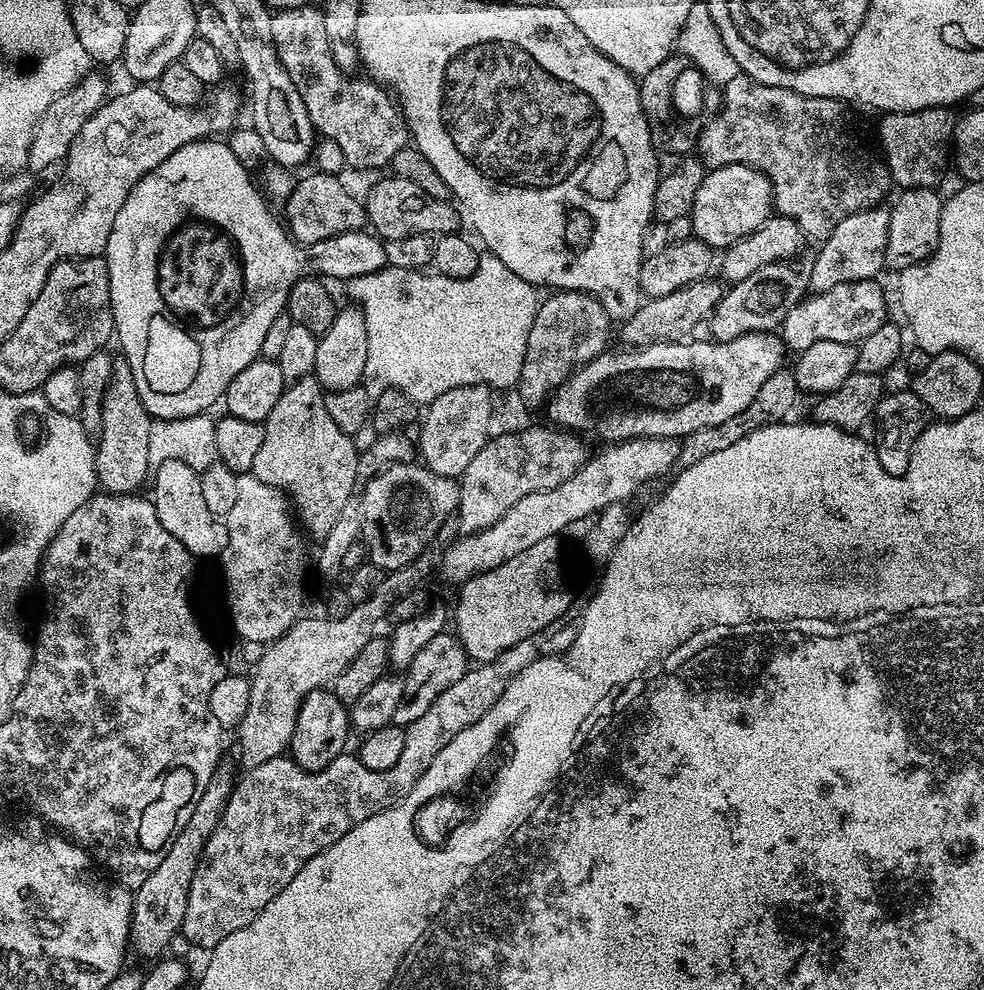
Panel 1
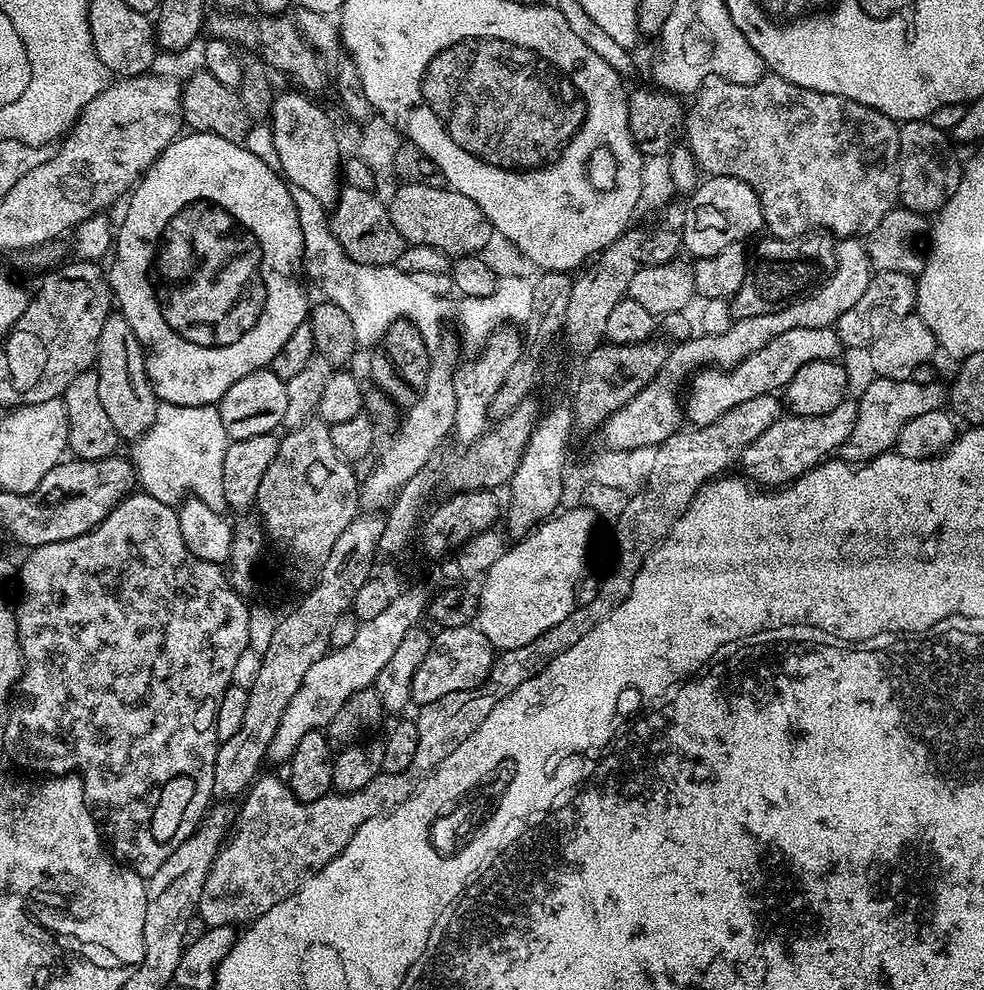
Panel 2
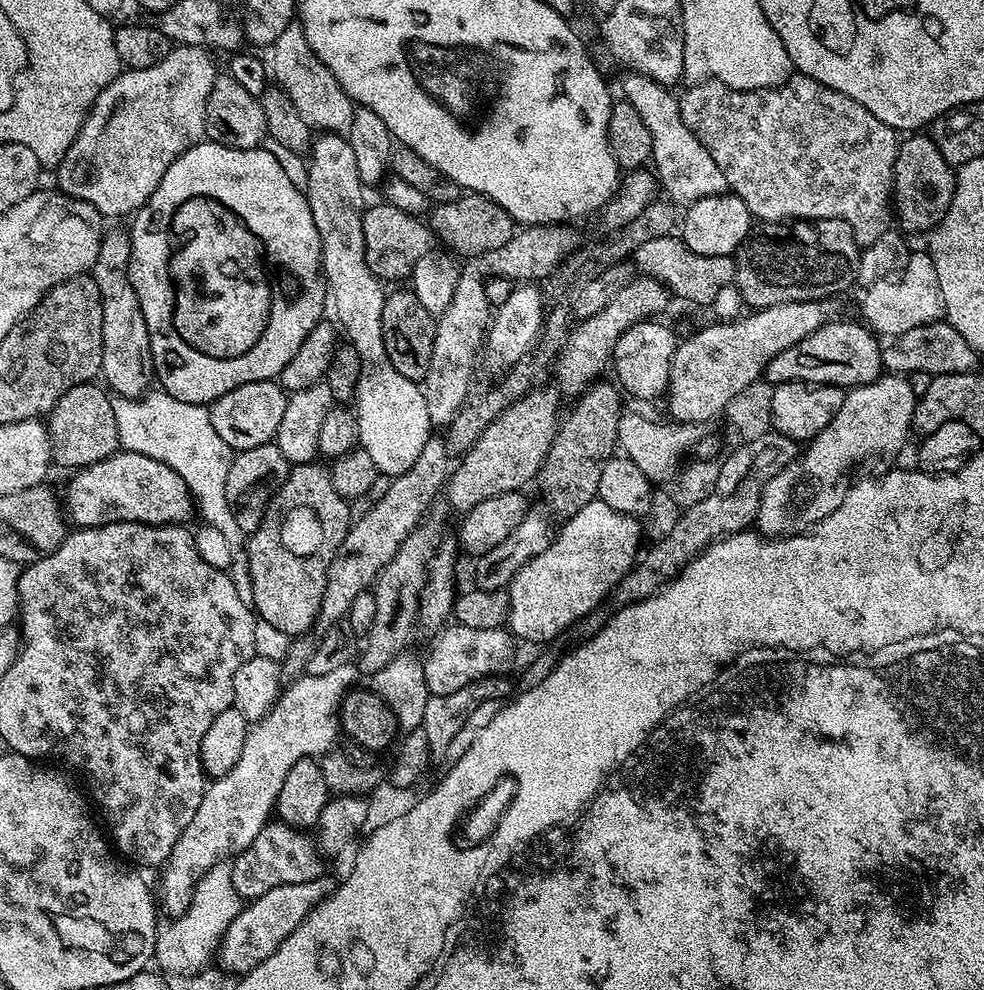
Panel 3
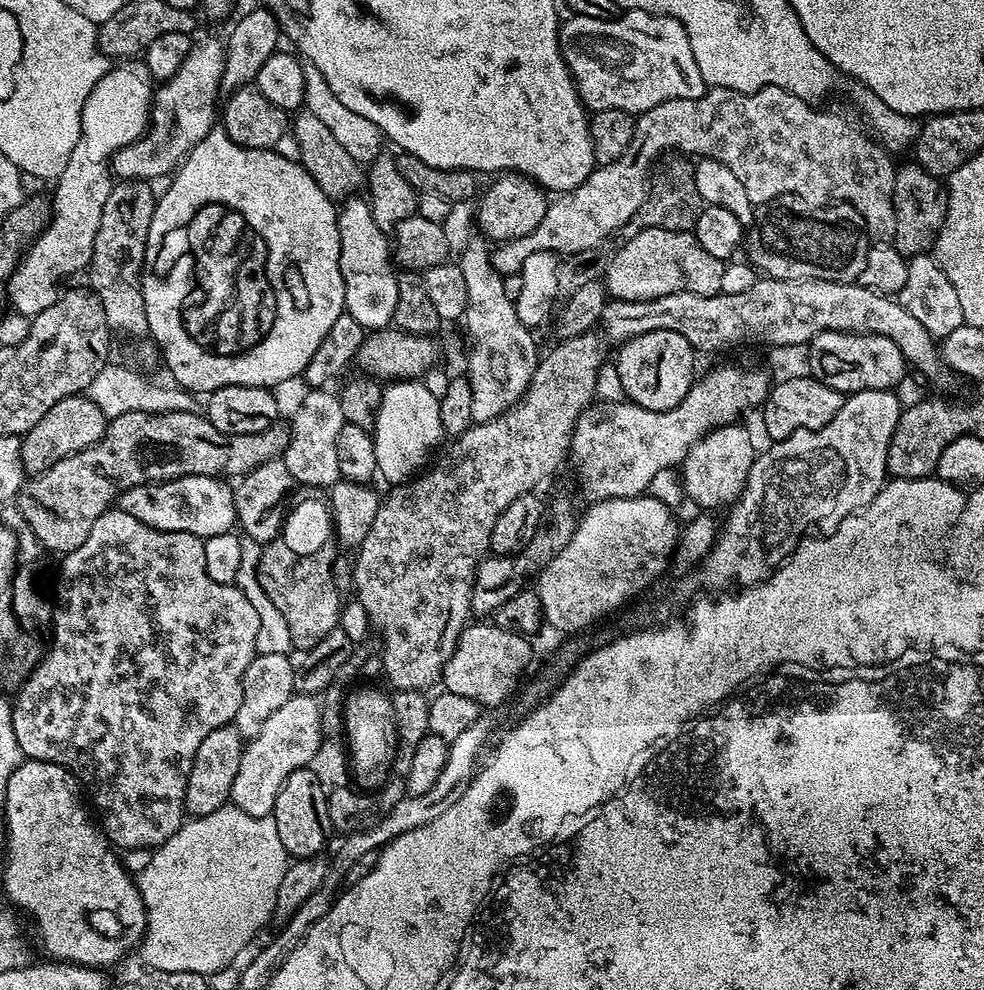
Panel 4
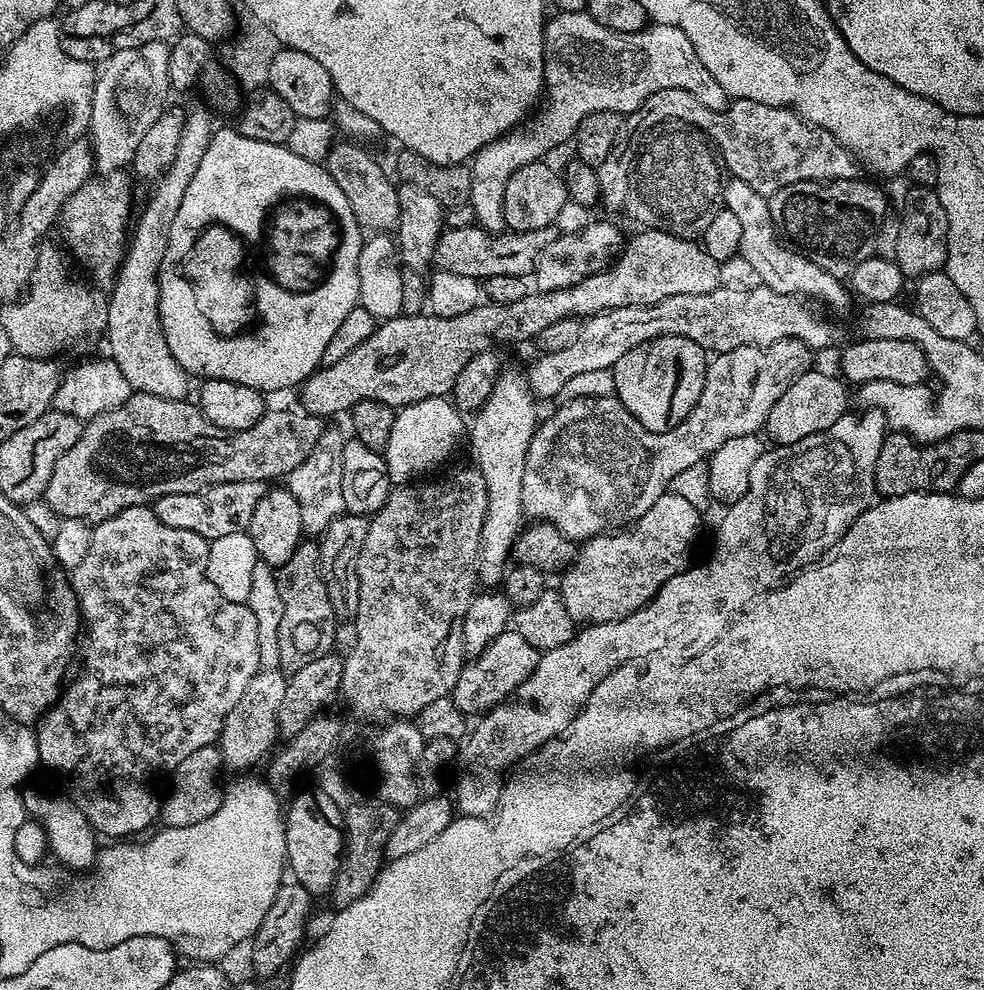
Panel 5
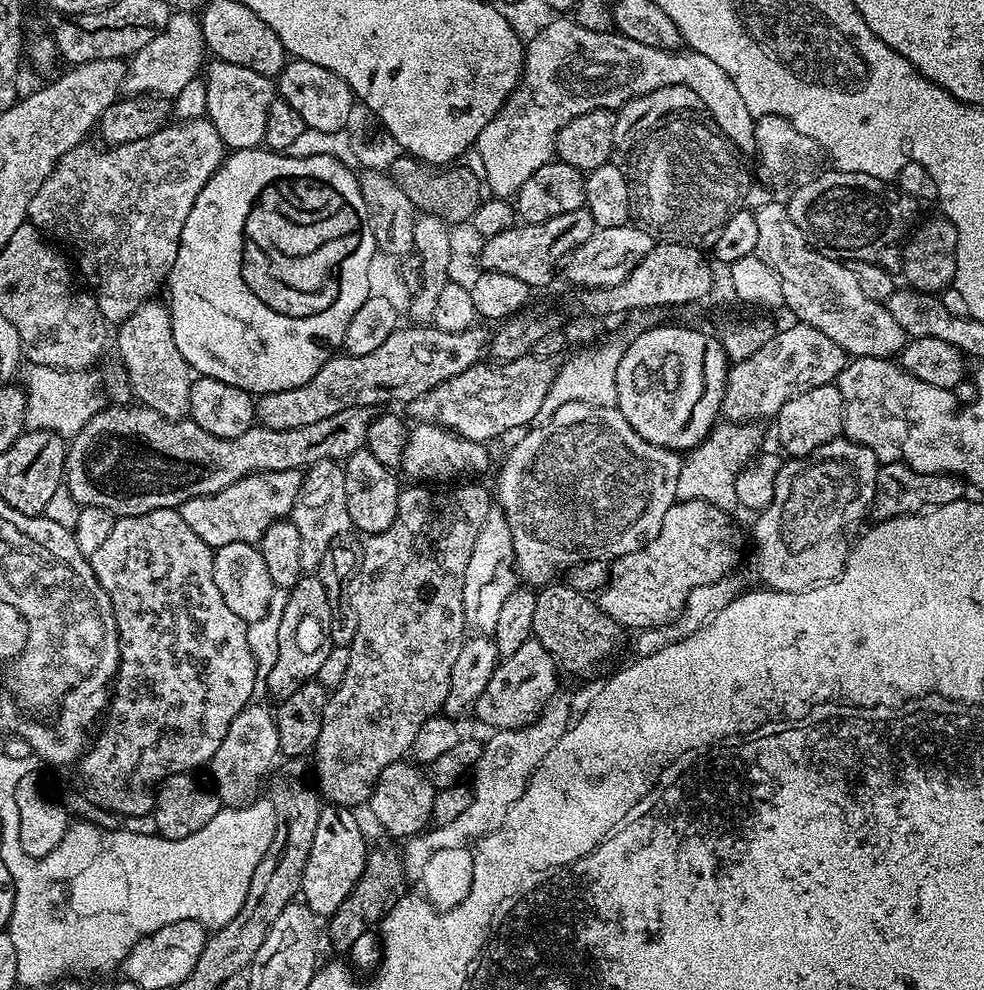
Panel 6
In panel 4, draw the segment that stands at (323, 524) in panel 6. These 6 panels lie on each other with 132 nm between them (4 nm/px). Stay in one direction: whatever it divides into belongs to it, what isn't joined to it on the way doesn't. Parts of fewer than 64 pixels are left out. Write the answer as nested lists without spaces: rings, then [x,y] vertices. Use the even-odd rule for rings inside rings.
[[[329,390],[305,391],[304,401],[296,408],[290,423],[288,445],[284,447],[282,459],[286,470],[295,478],[297,485],[308,488],[331,489],[342,479],[338,470],[338,434],[345,424],[339,395]]]

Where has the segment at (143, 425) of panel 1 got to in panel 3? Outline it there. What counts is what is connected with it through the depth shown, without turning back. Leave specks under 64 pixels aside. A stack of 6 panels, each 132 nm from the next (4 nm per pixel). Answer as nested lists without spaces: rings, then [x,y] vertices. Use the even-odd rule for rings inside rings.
[[[105,231],[104,240],[98,250],[98,258],[90,270],[90,275],[94,278],[94,282],[98,286],[98,294],[102,298],[102,366],[100,367],[100,376],[103,383],[115,395],[135,400],[149,391],[148,383],[153,383],[154,373],[146,318],[142,314],[138,294],[134,294],[132,279],[128,276],[128,267],[131,261],[131,235],[127,231]]]

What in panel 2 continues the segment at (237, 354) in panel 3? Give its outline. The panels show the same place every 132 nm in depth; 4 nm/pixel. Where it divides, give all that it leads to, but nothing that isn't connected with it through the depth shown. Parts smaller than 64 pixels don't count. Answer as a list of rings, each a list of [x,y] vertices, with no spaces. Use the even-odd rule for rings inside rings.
[[[192,132],[186,136],[177,138],[170,146],[166,146],[164,153],[148,167],[148,171],[140,177],[127,197],[128,209],[124,212],[120,232],[118,228],[114,236],[112,269],[109,267],[106,275],[108,283],[112,285],[112,295],[118,305],[119,315],[124,316],[126,322],[130,322],[130,330],[134,330],[138,342],[144,348],[148,381],[156,390],[157,401],[178,406],[216,406],[226,390],[230,390],[230,386],[238,382],[238,378],[246,378],[246,374],[254,370],[269,367],[278,350],[294,334],[294,330],[297,330],[300,323],[307,321],[310,315],[310,299],[304,293],[305,281],[301,279],[304,243],[302,226],[298,222],[298,210],[281,173],[270,170],[270,166],[266,166],[266,162],[262,162],[262,158],[245,148],[243,143],[218,138],[209,132]]]

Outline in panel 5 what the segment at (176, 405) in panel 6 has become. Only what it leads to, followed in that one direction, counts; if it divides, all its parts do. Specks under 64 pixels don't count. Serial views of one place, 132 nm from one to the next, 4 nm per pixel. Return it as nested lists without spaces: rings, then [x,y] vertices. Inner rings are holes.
[[[174,154],[174,162],[168,165],[159,177],[156,189],[134,224],[134,233],[127,245],[124,262],[111,285],[108,299],[108,348],[110,358],[126,374],[126,382],[138,392],[154,394],[158,398],[171,400],[185,399],[189,394],[188,380],[190,374],[170,354],[170,346],[166,346],[166,334],[160,321],[160,267],[168,245],[168,231],[172,225],[174,214],[178,214],[178,206],[182,206],[182,198],[186,194],[186,186],[194,178],[198,170],[198,162],[194,166],[182,164],[179,154]]]

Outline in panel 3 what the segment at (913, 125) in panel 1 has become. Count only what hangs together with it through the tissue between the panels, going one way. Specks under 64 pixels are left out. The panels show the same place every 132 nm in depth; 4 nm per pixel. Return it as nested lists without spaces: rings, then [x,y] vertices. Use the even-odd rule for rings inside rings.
[[[908,134],[899,141],[892,175],[892,194],[894,197],[894,216],[899,231],[931,233],[948,213],[952,205],[952,195],[956,189],[957,173],[953,165],[942,158],[938,146],[934,146],[931,135]]]

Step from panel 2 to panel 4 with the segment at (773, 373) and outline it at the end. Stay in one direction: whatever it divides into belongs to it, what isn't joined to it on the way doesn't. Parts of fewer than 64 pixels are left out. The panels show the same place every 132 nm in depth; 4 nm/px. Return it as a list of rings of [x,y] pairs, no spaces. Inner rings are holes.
[[[819,332],[807,343],[809,348],[809,370],[813,380],[820,380],[834,390],[851,394],[862,390],[895,389],[904,376],[906,361],[902,350],[878,334],[857,332]]]

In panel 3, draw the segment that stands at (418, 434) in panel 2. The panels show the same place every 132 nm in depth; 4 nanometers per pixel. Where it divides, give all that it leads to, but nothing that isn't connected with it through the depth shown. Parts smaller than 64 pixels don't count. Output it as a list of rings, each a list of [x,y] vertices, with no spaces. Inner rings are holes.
[[[543,224],[521,227],[505,245],[471,256],[461,265],[457,289],[450,305],[437,315],[431,360],[422,379],[423,398],[433,427],[447,427],[470,394],[472,366],[492,317],[492,305],[485,298],[486,280],[494,277],[505,277],[513,282],[543,280],[579,245],[578,236],[571,228]]]

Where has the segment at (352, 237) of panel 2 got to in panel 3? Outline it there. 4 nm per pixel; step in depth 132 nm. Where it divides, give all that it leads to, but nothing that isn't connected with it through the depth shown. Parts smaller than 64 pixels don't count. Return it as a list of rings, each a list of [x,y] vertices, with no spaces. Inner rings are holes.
[[[385,202],[365,207],[362,218],[362,238],[366,242],[366,262],[370,270],[382,282],[411,277],[414,262],[422,254],[433,251],[434,233],[419,215],[403,213]]]

